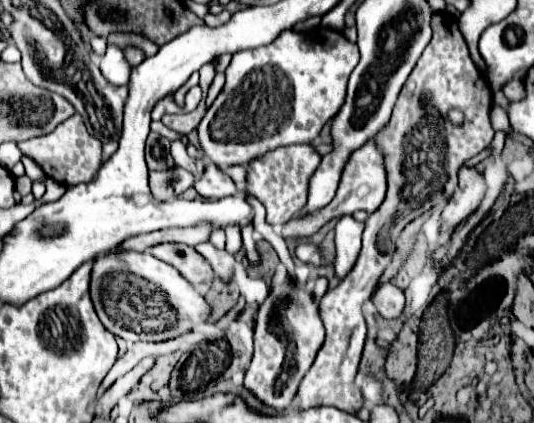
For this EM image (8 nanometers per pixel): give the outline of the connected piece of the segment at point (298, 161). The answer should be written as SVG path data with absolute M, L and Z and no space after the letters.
M293 145L293 147L275 149L247 165L245 193L253 195L265 205L267 223L273 225L275 231L281 231L281 227L305 207L309 193L309 179L319 167L319 163L321 157L313 149L313 145Z

